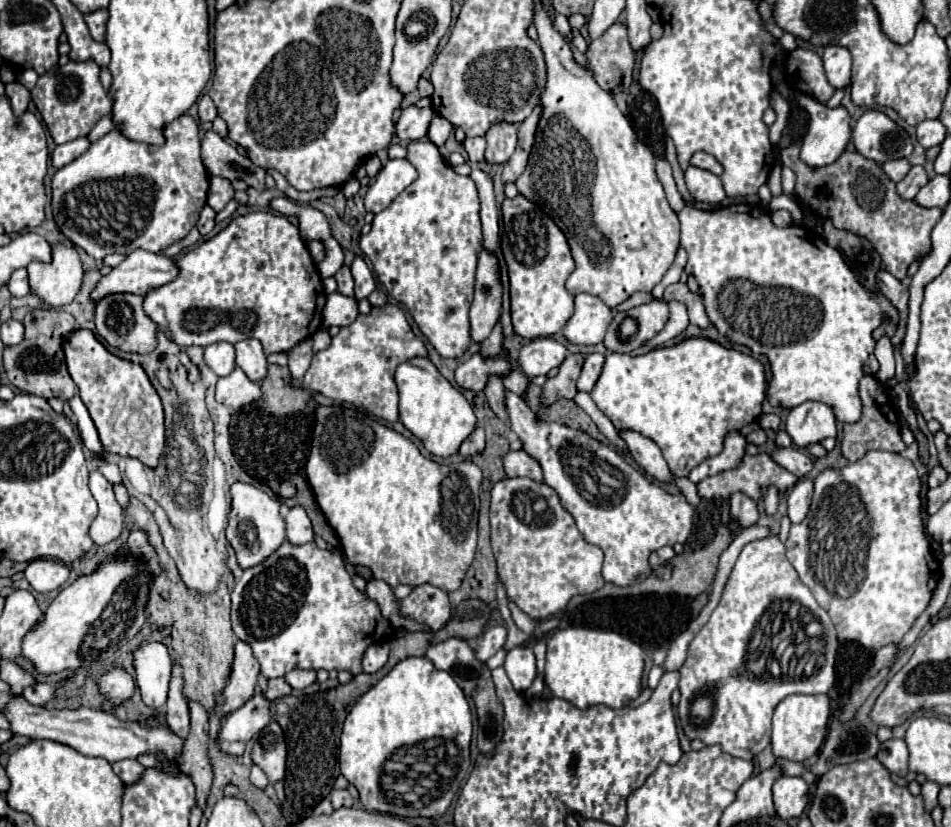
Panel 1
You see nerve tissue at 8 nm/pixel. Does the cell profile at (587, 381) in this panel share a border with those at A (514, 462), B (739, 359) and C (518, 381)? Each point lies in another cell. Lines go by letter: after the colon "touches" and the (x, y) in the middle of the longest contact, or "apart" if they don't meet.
A: apart
B: touches (599, 374)
C: apart

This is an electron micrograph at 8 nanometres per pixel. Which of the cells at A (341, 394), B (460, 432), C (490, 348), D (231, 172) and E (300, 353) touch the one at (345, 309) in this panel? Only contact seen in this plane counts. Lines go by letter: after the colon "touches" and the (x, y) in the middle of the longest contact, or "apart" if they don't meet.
A: touches (350, 323)
B: apart
C: apart
D: apart
E: apart

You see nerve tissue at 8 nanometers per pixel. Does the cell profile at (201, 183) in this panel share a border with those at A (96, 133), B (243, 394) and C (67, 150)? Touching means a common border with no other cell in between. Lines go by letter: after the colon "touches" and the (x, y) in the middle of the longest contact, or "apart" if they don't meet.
A: touches (103, 136)
B: apart
C: touches (75, 158)

